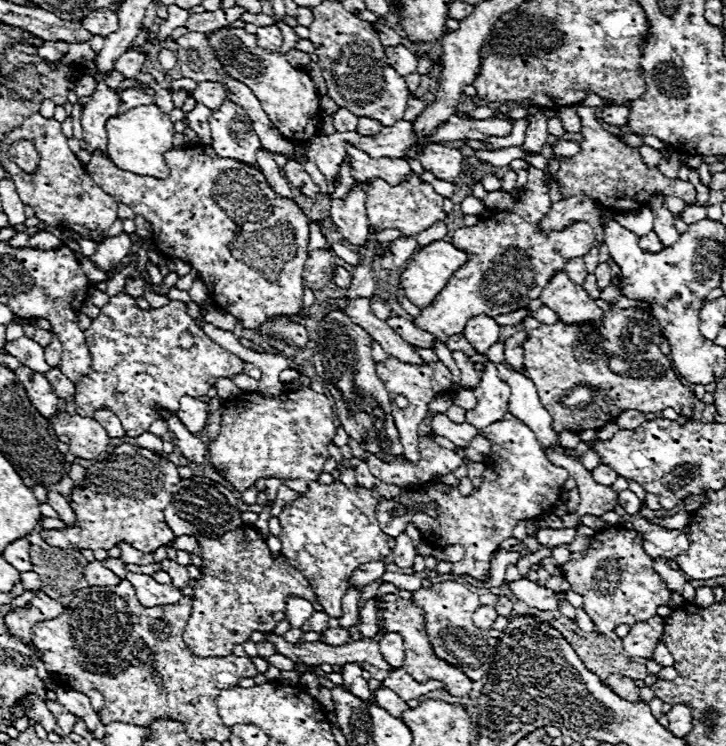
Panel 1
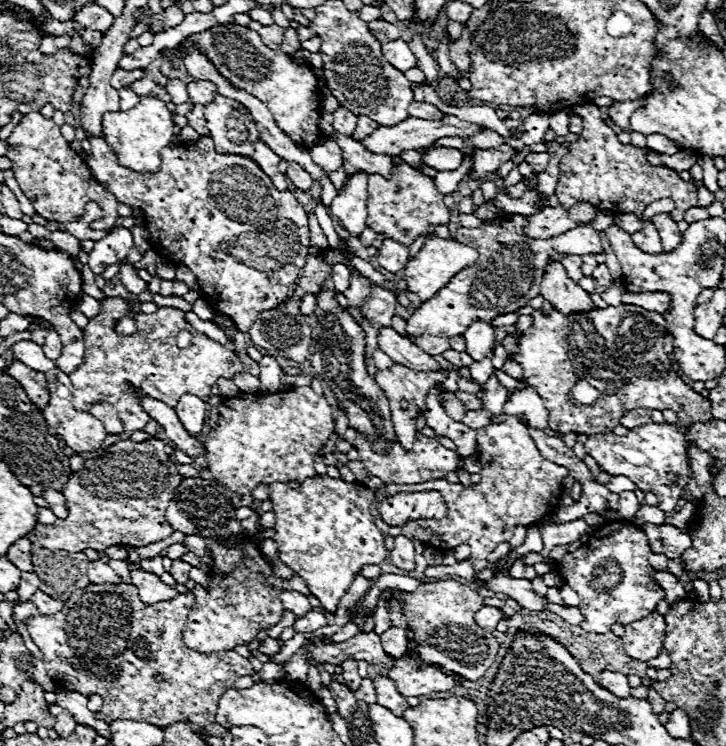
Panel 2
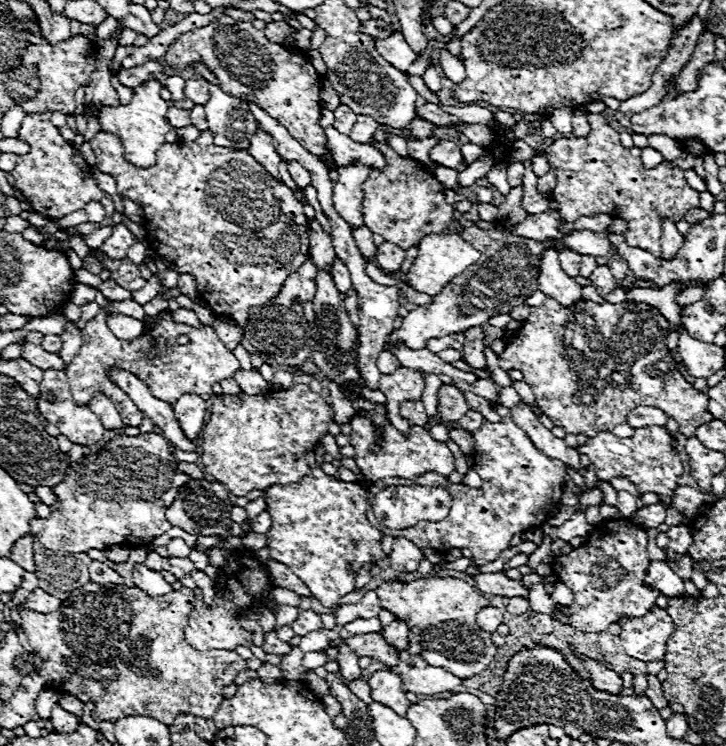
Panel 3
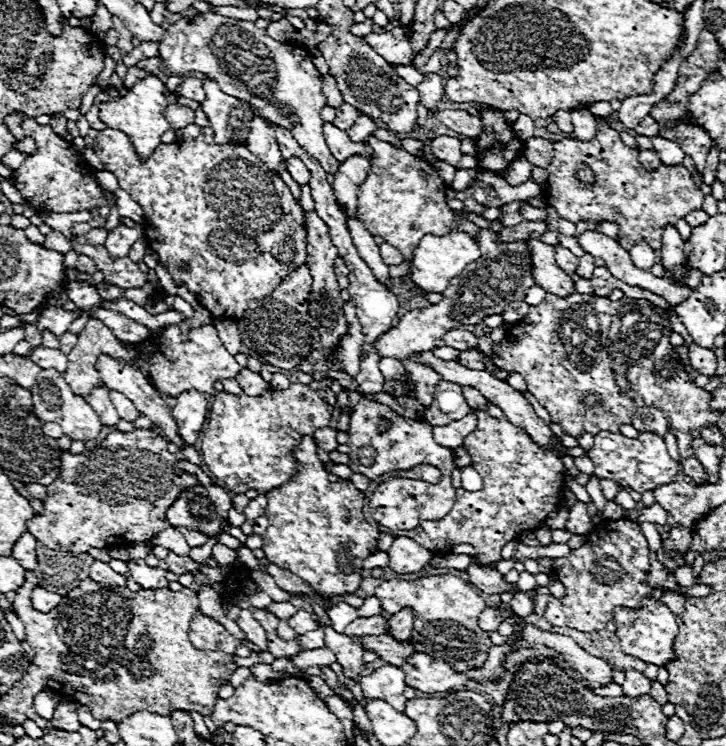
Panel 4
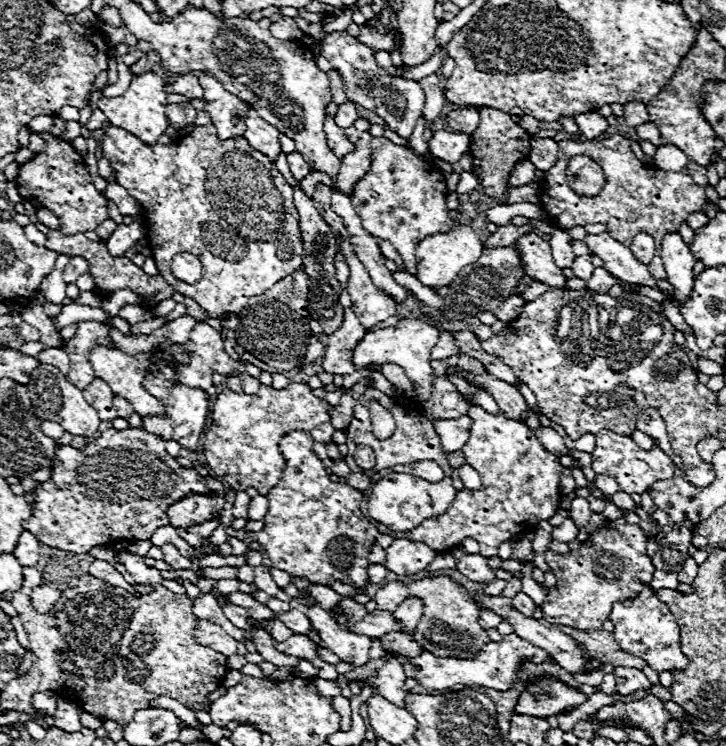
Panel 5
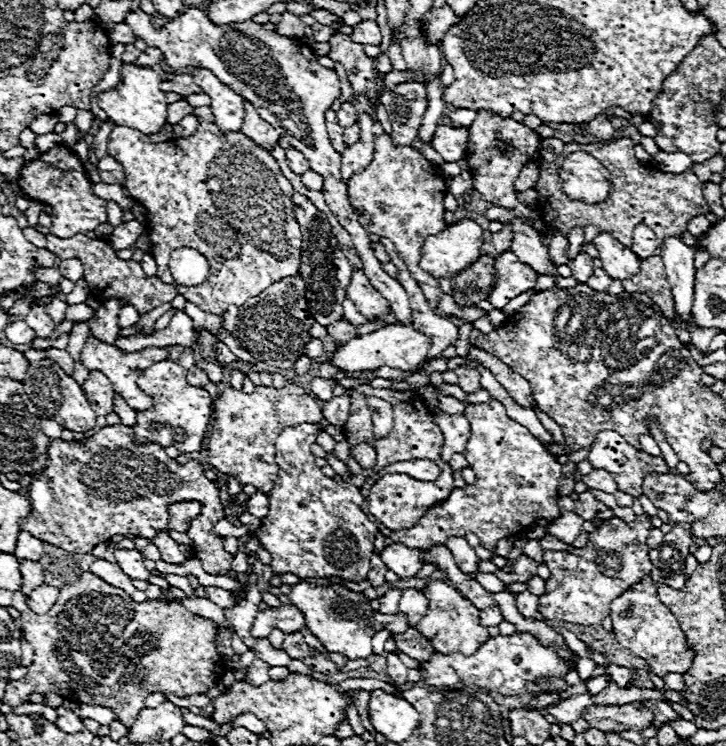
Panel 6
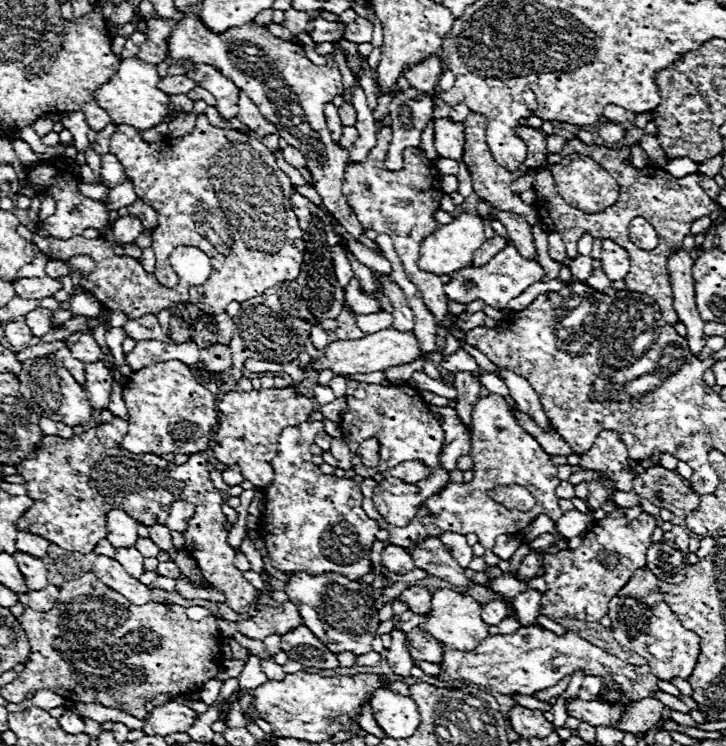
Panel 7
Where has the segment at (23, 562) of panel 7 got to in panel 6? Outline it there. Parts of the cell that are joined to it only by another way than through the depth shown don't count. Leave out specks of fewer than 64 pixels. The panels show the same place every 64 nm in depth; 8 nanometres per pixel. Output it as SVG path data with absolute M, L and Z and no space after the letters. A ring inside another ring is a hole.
M20 560L22 570L22 588L14 592L14 608L20 612L20 624L26 642L34 648L34 660L28 666L24 678L6 686L4 704L22 706L26 704L32 692L56 692L70 702L80 704L98 704L114 710L118 720L124 726L132 726L140 710L144 708L144 698L152 692L162 694L176 694L176 696L190 696L190 694L204 694L210 684L218 682L220 670L220 654L216 650L216 622L206 618L196 618L192 612L182 608L178 602L160 602L160 600L146 600L138 604L130 600L122 590L106 584L92 572L84 572L76 582L66 584L60 588L58 602L46 614L36 614L26 605L26 596L32 588L44 584L44 568L40 562L34 560Z

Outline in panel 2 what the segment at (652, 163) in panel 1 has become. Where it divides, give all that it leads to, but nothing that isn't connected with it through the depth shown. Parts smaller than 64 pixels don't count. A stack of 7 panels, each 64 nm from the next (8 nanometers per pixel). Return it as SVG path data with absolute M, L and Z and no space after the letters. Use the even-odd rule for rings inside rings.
M680 150L676 154L670 156L658 153L662 164L681 172L690 170L690 168L697 163L698 156L693 150Z

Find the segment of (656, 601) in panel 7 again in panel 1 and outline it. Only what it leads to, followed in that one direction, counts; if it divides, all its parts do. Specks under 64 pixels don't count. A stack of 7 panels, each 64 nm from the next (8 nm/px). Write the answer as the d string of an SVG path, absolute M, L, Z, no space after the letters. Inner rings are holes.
M652 616L652 620L644 620L640 624L632 624L630 632L622 638L624 650L628 658L652 658L658 640L662 638L664 620L660 616Z

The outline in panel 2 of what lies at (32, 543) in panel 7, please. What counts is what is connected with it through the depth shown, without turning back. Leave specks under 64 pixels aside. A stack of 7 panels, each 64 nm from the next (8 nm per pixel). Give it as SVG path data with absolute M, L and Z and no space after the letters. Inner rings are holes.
M24 536L20 540L16 540L16 544L12 544L12 548L8 548L6 558L12 560L12 564L16 564L16 568L20 568L22 572L32 572L32 542Z

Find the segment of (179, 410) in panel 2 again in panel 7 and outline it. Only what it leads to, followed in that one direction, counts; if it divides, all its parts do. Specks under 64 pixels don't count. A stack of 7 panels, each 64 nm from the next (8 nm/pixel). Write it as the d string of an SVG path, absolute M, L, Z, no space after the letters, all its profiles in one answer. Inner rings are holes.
M166 360L142 368L128 378L122 392L128 408L128 434L122 438L120 448L132 454L196 454L210 446L212 430L218 424L214 394L202 386L192 370L180 360Z

